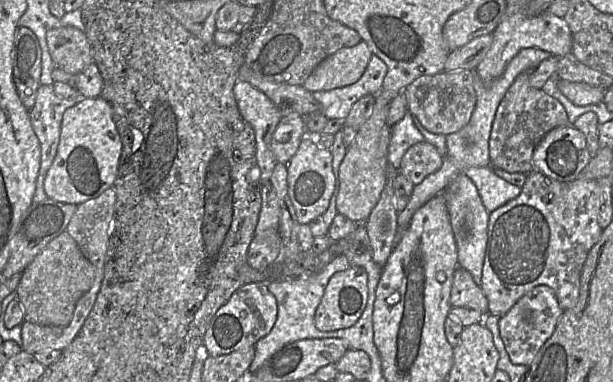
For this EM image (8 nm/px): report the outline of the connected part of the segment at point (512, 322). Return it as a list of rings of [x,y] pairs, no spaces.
[[[541,284],[523,295],[507,313],[499,317],[500,336],[513,364],[531,365],[543,344],[555,331],[563,311],[554,290]]]

